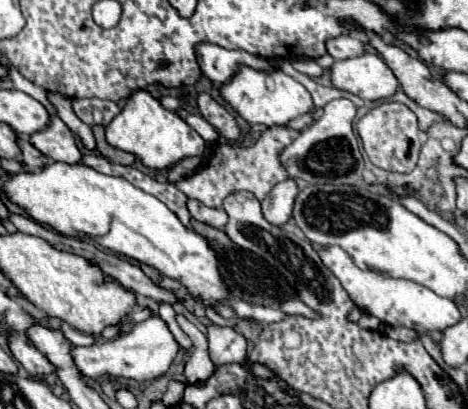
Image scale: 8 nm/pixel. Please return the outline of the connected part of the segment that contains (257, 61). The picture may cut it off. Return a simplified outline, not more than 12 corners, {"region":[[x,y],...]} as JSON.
{"region":[[210,42],[196,46],[196,62],[212,82],[226,82],[238,66],[274,70],[246,50]]}

